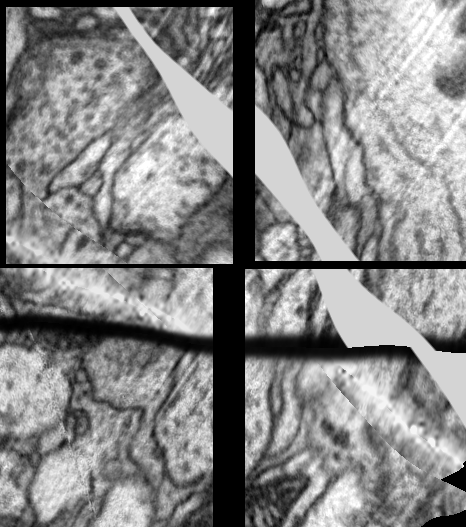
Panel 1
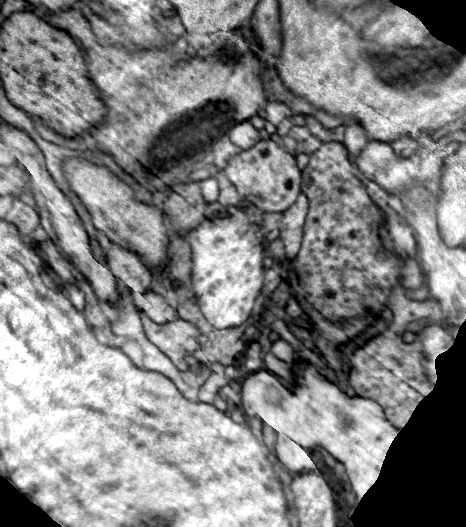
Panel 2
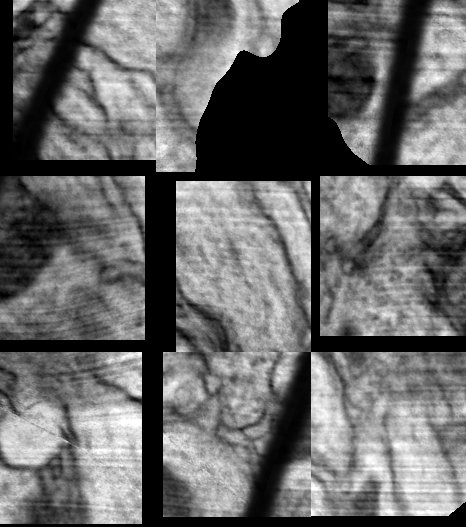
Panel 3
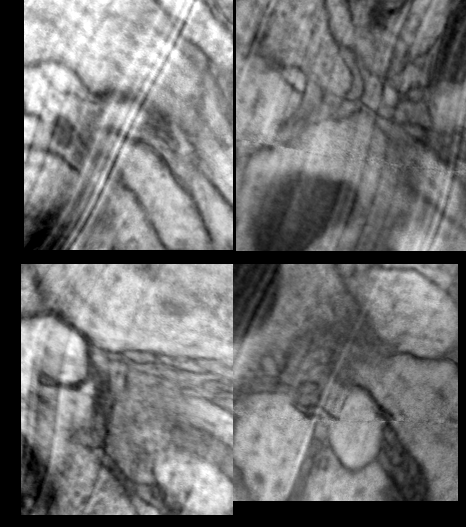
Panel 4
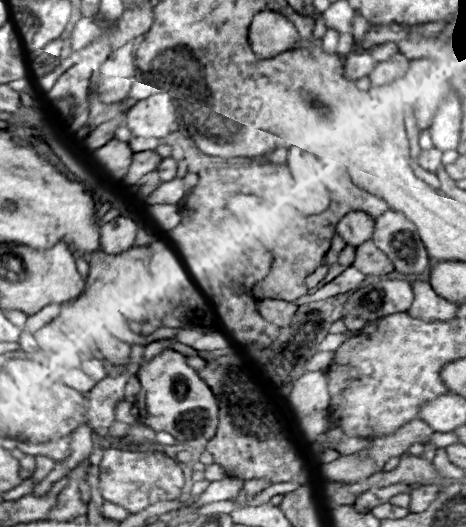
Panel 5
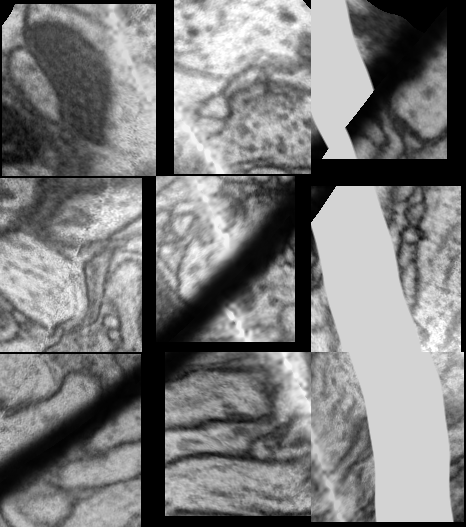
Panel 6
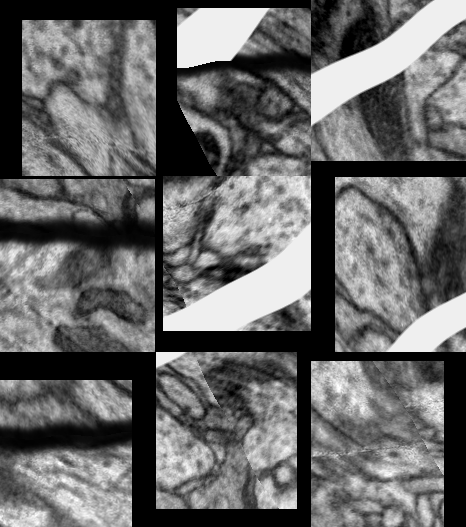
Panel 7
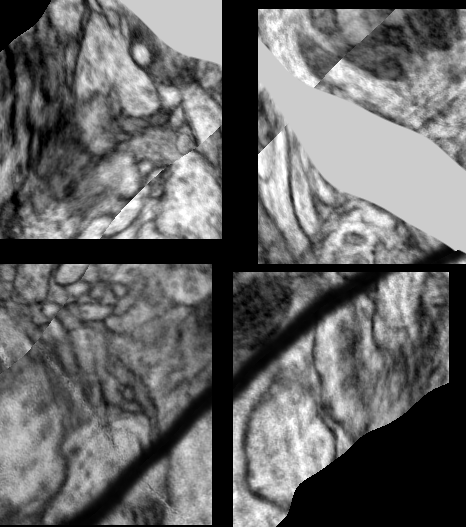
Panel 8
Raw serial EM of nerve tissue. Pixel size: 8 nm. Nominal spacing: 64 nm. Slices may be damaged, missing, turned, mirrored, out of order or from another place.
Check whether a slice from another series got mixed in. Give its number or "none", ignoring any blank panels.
5

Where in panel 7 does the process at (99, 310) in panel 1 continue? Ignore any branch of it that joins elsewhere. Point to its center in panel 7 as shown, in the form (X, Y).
(392, 518)

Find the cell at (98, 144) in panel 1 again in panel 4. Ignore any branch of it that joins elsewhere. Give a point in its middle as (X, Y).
(341, 23)

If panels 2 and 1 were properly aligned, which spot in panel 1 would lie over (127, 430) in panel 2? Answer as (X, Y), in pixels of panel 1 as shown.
(407, 113)

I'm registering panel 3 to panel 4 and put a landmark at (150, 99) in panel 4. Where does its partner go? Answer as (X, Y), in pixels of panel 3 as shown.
(235, 330)

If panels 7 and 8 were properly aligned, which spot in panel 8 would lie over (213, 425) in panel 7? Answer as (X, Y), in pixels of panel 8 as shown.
(113, 194)

